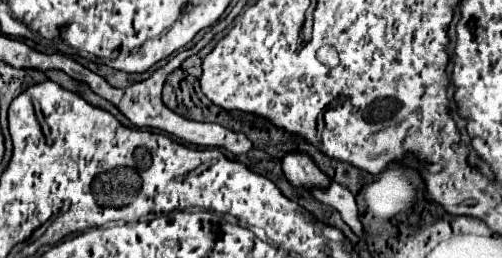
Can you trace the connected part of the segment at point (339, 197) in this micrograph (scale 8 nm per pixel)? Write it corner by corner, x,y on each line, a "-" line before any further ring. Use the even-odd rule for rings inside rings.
331,181
331,185
325,187
325,191
321,191
319,187
313,187
313,189
311,189
311,195
313,195
315,199
319,199
321,203
331,205
333,209
337,209
337,211
341,213
343,221
345,221
357,235
361,235
361,229
363,229
363,227
361,227
361,221
359,221
359,217
357,217
355,197
353,197
353,193
351,193
347,187

